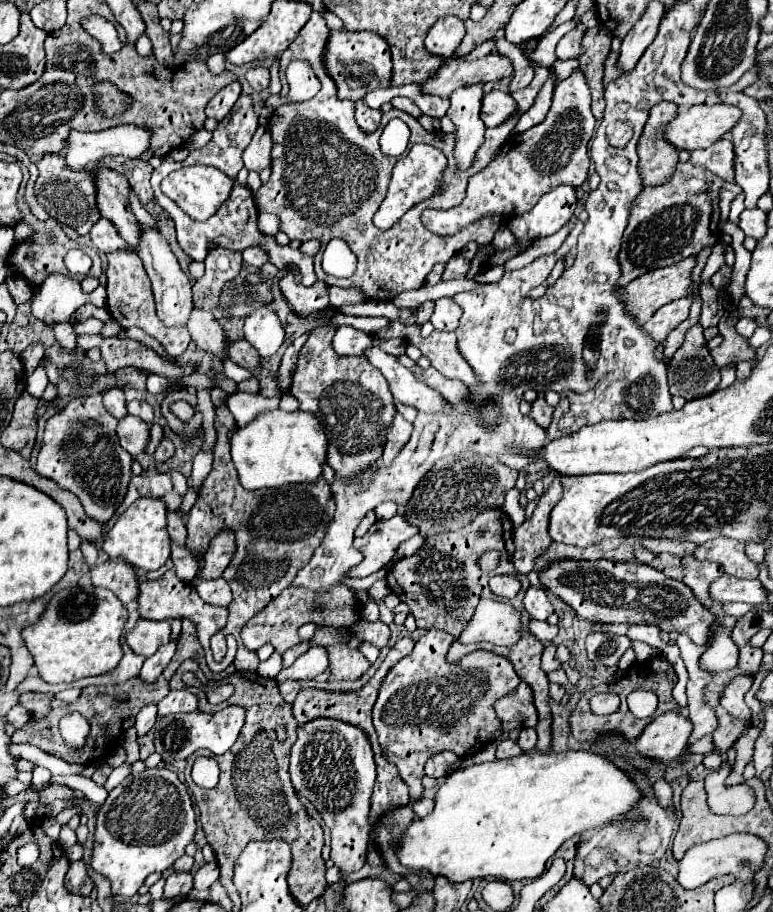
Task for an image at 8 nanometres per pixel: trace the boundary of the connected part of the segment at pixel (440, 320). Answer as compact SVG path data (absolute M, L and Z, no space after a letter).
M441 297L435 301L435 311L431 315L431 323L437 331L453 331L459 325L462 309L451 298Z

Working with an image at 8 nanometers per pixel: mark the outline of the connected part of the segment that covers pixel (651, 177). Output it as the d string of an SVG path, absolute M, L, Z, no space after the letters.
M665 101L657 103L649 113L643 135L637 143L643 187L663 185L665 181L669 181L669 175L673 175L673 169L677 165L677 149L663 139L663 129L675 115L677 105Z

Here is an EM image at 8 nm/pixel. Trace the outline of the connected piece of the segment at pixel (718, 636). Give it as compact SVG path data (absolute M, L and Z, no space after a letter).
M717 625L713 629L713 641L707 647L705 655L701 657L703 667L709 671L729 671L729 669L737 669L739 665L739 649L737 645L731 641L731 635L723 633L723 627Z

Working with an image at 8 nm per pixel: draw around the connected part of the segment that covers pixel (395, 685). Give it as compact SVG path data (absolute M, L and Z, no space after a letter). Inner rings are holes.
M441 629L427 631L423 637L419 637L413 647L413 653L403 657L387 673L379 689L377 703L373 707L373 725L377 729L381 749L387 761L397 765L401 779L409 785L411 799L419 799L423 795L423 785L421 785L421 779L425 775L423 767L431 755L441 753L441 751L453 751L457 753L457 757L471 757L491 741L491 735L497 733L501 725L499 719L495 717L493 703L501 699L503 695L507 695L509 691L513 691L521 683L511 661L491 651L477 649L465 655L457 663L447 663L447 651L451 643L453 643L453 637ZM419 715L435 715L435 719L433 723L421 723Z

